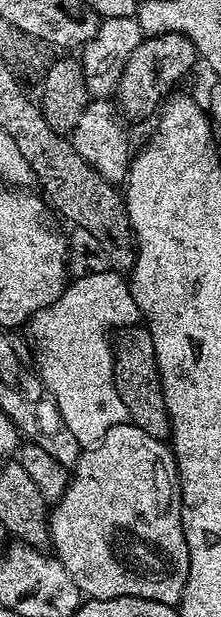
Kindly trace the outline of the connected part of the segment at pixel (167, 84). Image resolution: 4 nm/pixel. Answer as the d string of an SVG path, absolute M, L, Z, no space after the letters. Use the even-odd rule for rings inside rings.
M156 33L147 36L140 43L140 47L136 47L132 55L128 55L128 63L124 63L124 71L118 80L116 105L121 116L127 122L142 121L150 116L153 118L159 112L164 98L179 86L176 84L189 75L194 61L198 60L199 55L194 50L192 39L182 33Z

